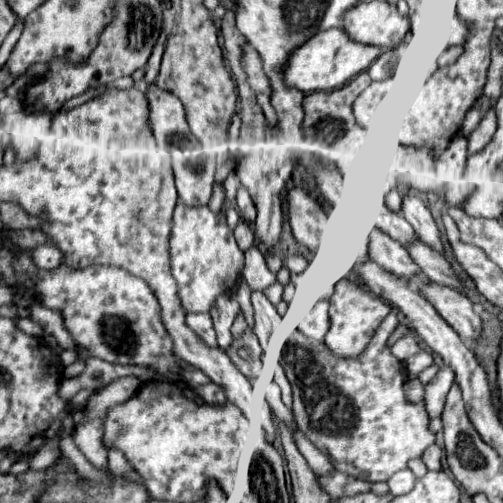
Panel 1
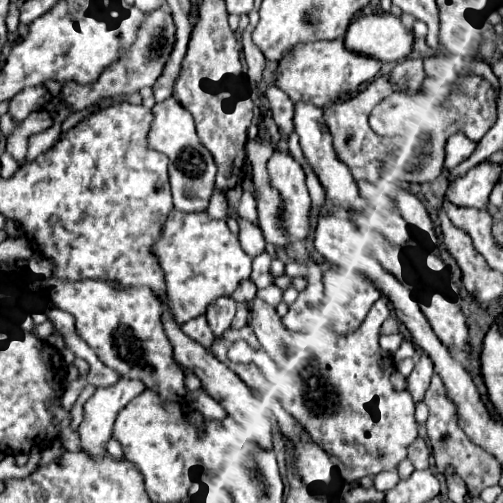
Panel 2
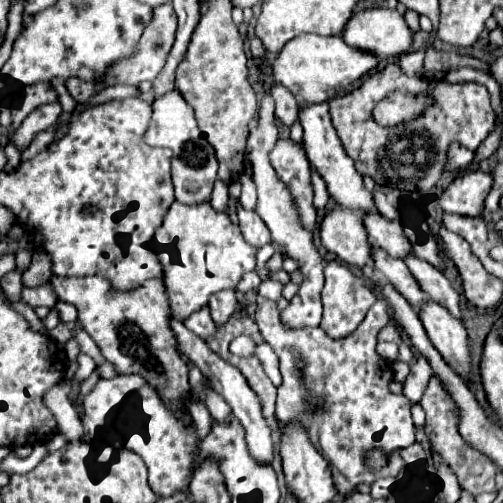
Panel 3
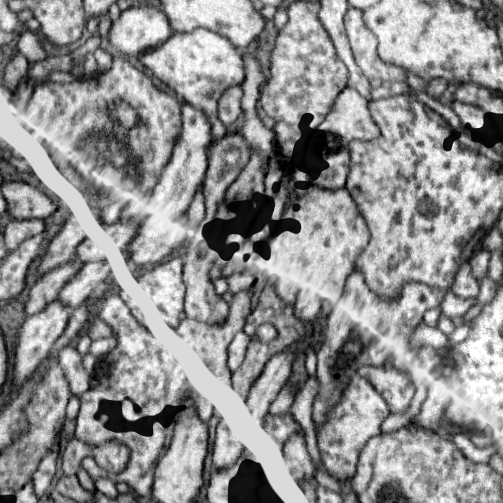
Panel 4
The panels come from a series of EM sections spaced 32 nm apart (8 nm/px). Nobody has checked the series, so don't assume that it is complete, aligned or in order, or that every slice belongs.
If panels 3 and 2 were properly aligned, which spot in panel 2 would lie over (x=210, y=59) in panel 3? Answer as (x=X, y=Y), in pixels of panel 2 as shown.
(x=207, y=65)

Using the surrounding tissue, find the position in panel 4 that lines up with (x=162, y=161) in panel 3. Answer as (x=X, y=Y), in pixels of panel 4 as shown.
(x=357, y=152)

